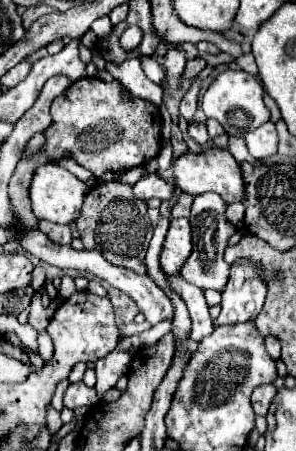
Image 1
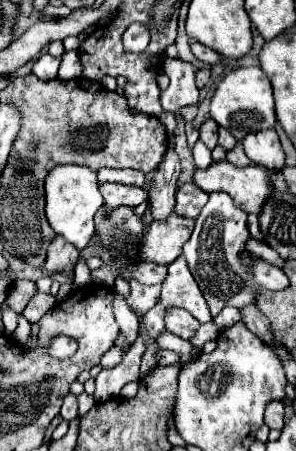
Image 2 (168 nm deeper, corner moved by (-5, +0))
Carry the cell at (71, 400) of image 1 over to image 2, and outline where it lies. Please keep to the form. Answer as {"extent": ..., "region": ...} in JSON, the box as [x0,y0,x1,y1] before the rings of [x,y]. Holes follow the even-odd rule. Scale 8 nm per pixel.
{"extent":[61,394,77,420],"region":[[[67,394],[63,398],[63,406],[61,406],[61,416],[63,420],[73,420],[77,416],[77,396],[75,394]]]}

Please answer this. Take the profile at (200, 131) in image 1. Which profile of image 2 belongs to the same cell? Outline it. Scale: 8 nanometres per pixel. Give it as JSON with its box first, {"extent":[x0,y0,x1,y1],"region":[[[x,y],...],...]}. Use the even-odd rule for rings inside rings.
{"extent":[199,118,217,148],"region":[[[209,118],[209,120],[205,120],[201,126],[199,126],[199,136],[201,136],[201,140],[205,142],[205,146],[207,148],[215,148],[217,146],[217,124]]]}

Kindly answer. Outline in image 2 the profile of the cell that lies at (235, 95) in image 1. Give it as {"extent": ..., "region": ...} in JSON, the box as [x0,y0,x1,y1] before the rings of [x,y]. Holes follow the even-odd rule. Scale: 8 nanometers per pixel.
{"extent":[209,66,275,140],"region":[[[249,66],[249,68],[237,68],[231,70],[223,80],[219,82],[211,104],[209,104],[209,114],[211,118],[227,128],[237,140],[243,140],[247,134],[255,130],[267,130],[273,128],[275,124],[275,104],[273,104],[273,90],[271,82],[267,80],[265,72],[259,66]]]}

